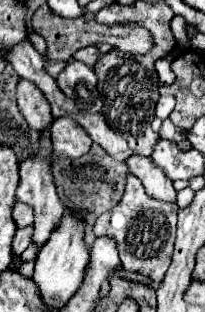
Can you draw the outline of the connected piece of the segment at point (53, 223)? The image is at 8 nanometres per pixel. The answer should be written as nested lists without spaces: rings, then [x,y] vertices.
[[[43,130],[41,132],[41,154],[33,160],[25,160],[21,162],[21,182],[17,186],[17,200],[31,206],[33,212],[35,212],[35,222],[33,222],[33,244],[37,248],[41,248],[51,232],[59,226],[61,222],[61,216],[63,216],[63,206],[61,206],[61,200],[57,198],[57,192],[55,192],[55,186],[53,186],[53,178],[49,178],[49,162],[45,162],[45,150],[51,150],[51,138],[49,138],[49,132]]]

